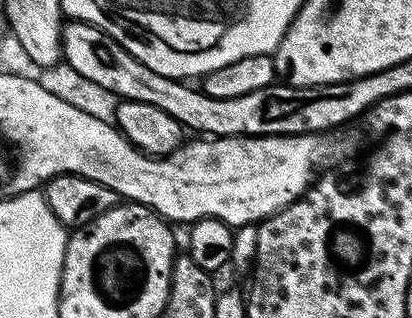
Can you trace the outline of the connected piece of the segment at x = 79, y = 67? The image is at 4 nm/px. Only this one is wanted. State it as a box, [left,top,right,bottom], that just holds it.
[62,20,350,137]

